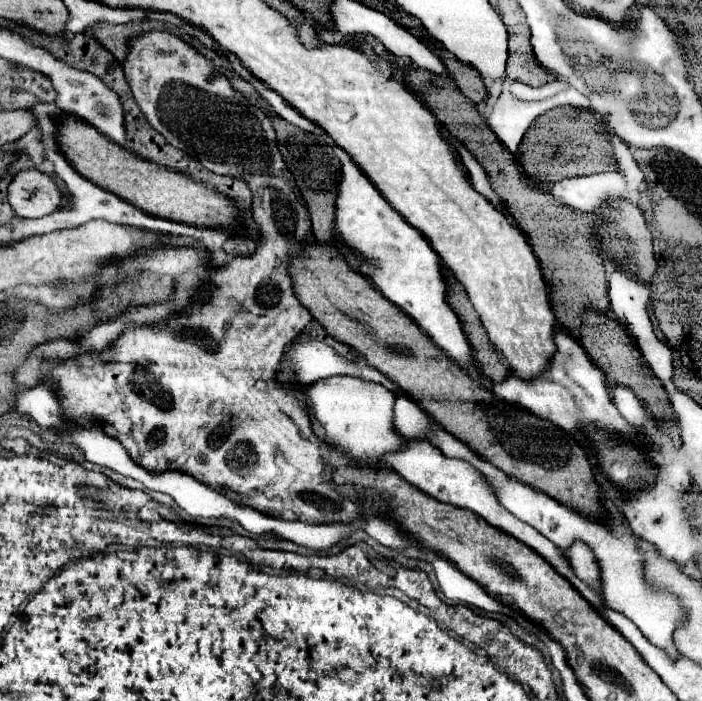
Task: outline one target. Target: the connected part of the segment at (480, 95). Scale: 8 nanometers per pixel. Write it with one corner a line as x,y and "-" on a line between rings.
470,64
468,66
456,66
454,72
450,72
454,82
458,84
458,88
462,90
462,94
472,102
472,104
480,104
480,102
486,102
488,98
488,92
486,92
486,86
478,74
476,68
472,68

